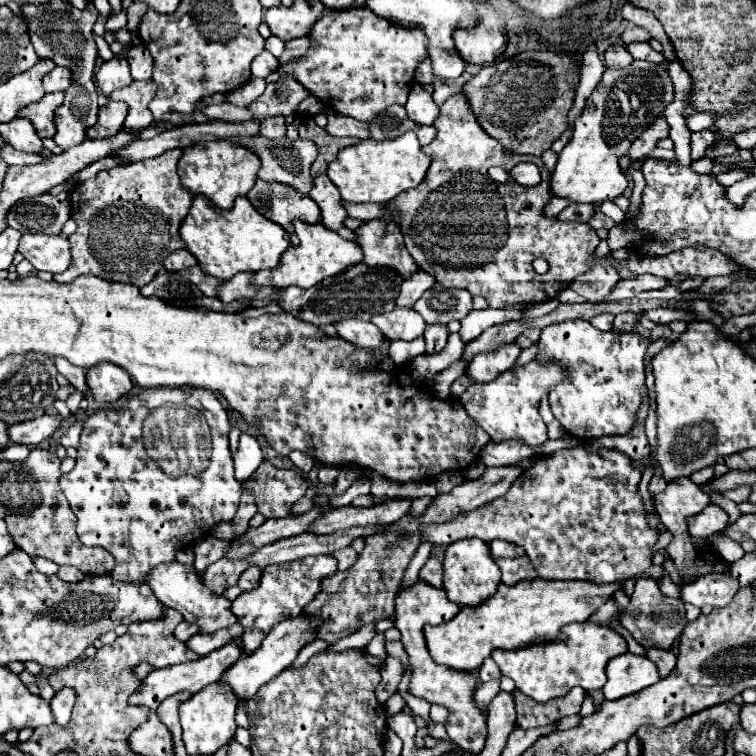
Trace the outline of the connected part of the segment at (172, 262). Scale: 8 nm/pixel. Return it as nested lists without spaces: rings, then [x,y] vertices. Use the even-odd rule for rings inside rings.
[[[179,249],[179,251],[171,253],[165,259],[163,265],[165,265],[167,271],[181,271],[181,269],[187,269],[187,267],[195,267],[197,261],[195,261],[195,257],[187,249]]]

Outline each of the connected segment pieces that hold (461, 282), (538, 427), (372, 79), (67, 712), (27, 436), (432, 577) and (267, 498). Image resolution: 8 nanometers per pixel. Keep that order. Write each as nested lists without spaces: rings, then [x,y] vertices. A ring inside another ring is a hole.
[[[463,93],[453,95],[441,105],[441,113],[433,123],[437,137],[423,147],[431,157],[431,167],[423,183],[407,193],[399,193],[395,201],[383,205],[391,219],[401,227],[405,245],[425,273],[431,273],[441,287],[467,289],[473,297],[487,299],[489,307],[505,309],[511,305],[535,305],[557,297],[569,283],[591,269],[591,265],[619,265],[635,275],[651,273],[671,279],[677,273],[689,277],[715,277],[729,275],[739,269],[729,257],[709,247],[685,247],[663,257],[641,259],[607,259],[597,257],[597,233],[587,223],[561,221],[547,217],[543,205],[551,199],[551,173],[539,157],[511,155],[507,149],[491,139],[479,127]],[[503,151],[503,157],[501,157]],[[531,161],[541,169],[541,183],[525,187],[509,179],[505,185],[491,181],[487,169],[493,165],[511,171],[517,163]],[[543,201],[543,205],[541,205]],[[543,257],[549,261],[549,271],[539,275],[533,271],[533,259]]]
[[[537,359],[529,361],[523,367],[511,367],[503,373],[499,373],[489,383],[473,383],[463,395],[461,403],[467,411],[467,415],[485,429],[485,433],[491,437],[491,441],[509,441],[517,439],[523,441],[529,447],[539,447],[547,441],[547,425],[539,417],[539,401],[543,395],[549,393],[559,381],[567,377],[567,369],[559,365],[559,361],[547,361],[541,363]]]
[[[367,7],[327,11],[312,26],[308,37],[310,48],[307,55],[289,61],[285,71],[293,73],[317,99],[329,99],[333,111],[357,121],[373,121],[377,113],[393,103],[405,105],[413,87],[417,63],[427,57],[427,39],[419,29],[403,29],[377,17]]]
[[[61,689],[51,699],[51,711],[55,715],[57,725],[67,725],[71,719],[71,709],[75,703],[75,691],[73,689]]]
[[[43,415],[25,423],[17,423],[9,427],[9,443],[21,443],[21,445],[37,445],[53,435],[53,431],[59,427],[63,419]]]
[[[431,557],[425,567],[421,569],[421,575],[419,575],[423,581],[435,585],[435,587],[441,587],[443,585],[443,563],[437,559],[437,557]]]
[[[267,459],[251,475],[249,489],[255,493],[257,511],[265,517],[287,517],[295,501],[307,491],[307,479],[299,471],[277,469]]]

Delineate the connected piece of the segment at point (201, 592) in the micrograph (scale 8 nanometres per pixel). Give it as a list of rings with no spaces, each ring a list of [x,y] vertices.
[[[177,561],[159,565],[157,569],[153,569],[149,573],[147,585],[153,589],[153,593],[157,595],[157,599],[163,605],[179,611],[187,623],[195,623],[199,627],[199,633],[215,633],[217,629],[225,629],[225,627],[231,627],[233,623],[237,623],[237,617],[229,609],[231,601],[225,599],[223,595],[211,593],[211,589],[207,589],[199,581],[197,571],[193,567],[185,567]]]

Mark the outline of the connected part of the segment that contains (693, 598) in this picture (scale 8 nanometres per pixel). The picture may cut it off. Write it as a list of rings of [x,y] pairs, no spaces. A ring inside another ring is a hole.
[[[709,573],[693,583],[683,585],[681,599],[695,607],[711,605],[711,607],[725,607],[731,603],[733,595],[739,591],[739,583],[733,581],[727,573]]]

